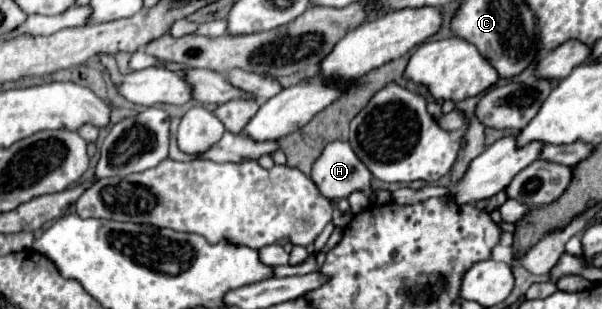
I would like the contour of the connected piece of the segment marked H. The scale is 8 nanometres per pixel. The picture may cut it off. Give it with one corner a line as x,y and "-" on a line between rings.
330,142
324,148
324,154
316,160
316,164
312,168
312,182
318,186
320,194
326,198
346,198
354,190
362,190
368,194
370,178
372,178
370,170
360,162
360,158
356,158
356,154
348,142

